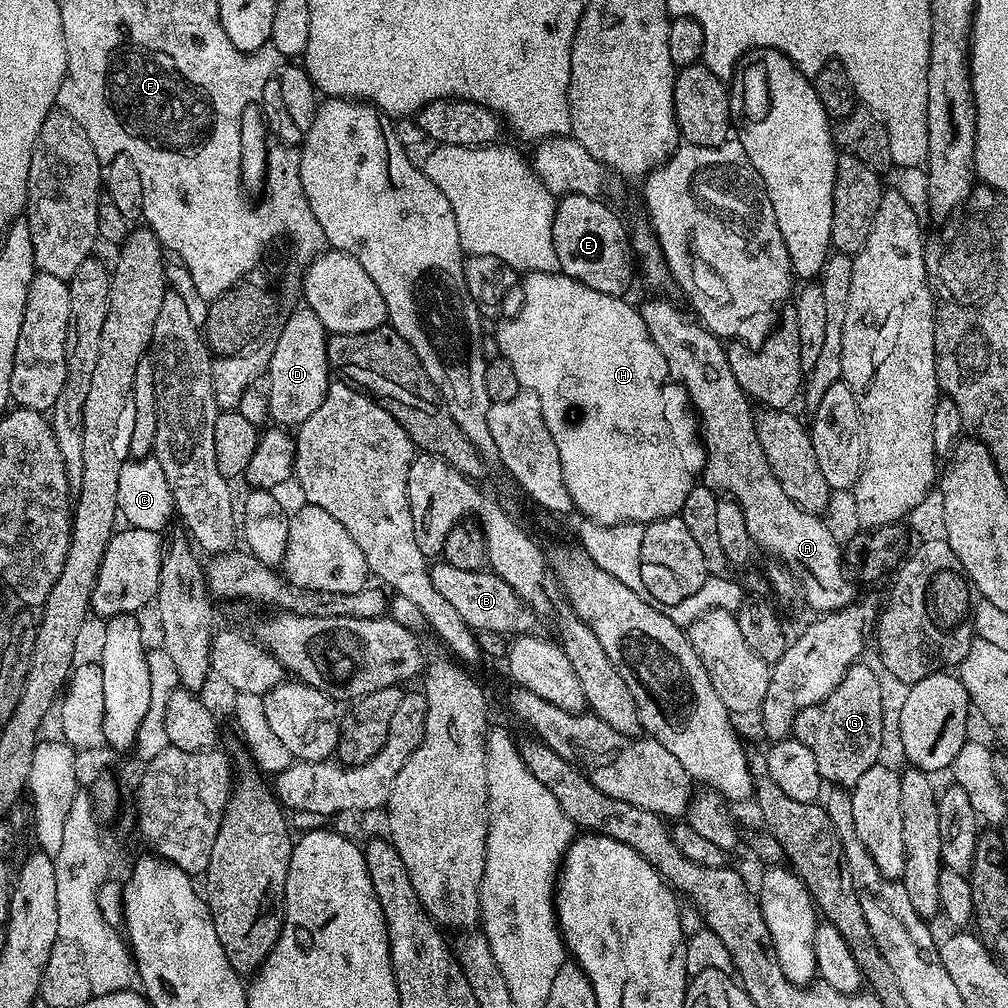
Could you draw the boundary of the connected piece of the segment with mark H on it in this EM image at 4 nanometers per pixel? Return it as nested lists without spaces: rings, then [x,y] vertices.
[[[529,272],[523,277],[522,287],[524,290],[522,310],[511,320],[503,321],[494,333],[501,357],[510,362],[521,389],[538,394],[542,402],[542,418],[546,418],[546,430],[550,430],[554,446],[558,446],[558,462],[562,462],[562,478],[566,490],[570,490],[573,509],[577,513],[580,511],[581,517],[590,519],[596,524],[646,525],[680,513],[686,502],[686,494],[690,494],[694,486],[694,479],[692,480],[692,472],[688,469],[688,460],[684,457],[683,450],[676,445],[676,440],[668,429],[668,416],[664,413],[663,388],[664,380],[669,379],[668,367],[662,354],[652,345],[650,334],[646,334],[646,322],[642,322],[639,307],[635,303],[627,304],[629,302],[627,299],[590,290],[590,286],[556,272]]]

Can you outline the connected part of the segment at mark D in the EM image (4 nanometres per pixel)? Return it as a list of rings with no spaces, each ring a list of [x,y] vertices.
[[[300,306],[281,326],[276,345],[268,356],[268,372],[266,368],[268,414],[273,425],[288,430],[299,429],[300,424],[306,422],[306,418],[310,418],[318,406],[322,406],[330,383],[328,338],[329,333],[322,322],[306,306]]]

